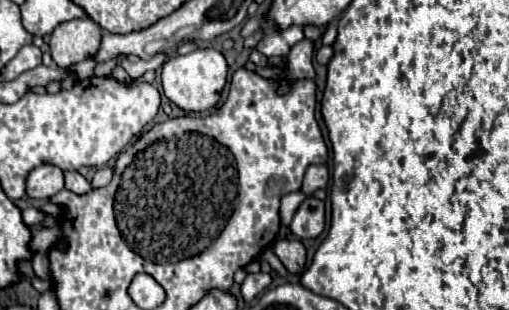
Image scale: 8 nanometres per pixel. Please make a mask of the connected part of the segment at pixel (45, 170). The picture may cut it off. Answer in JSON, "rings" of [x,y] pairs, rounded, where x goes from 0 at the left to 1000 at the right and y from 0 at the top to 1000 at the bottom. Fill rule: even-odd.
{"rings":[[[108,532],[69,539],[53,571],[53,629],[69,642],[96,642],[124,610],[124,552]]]}

